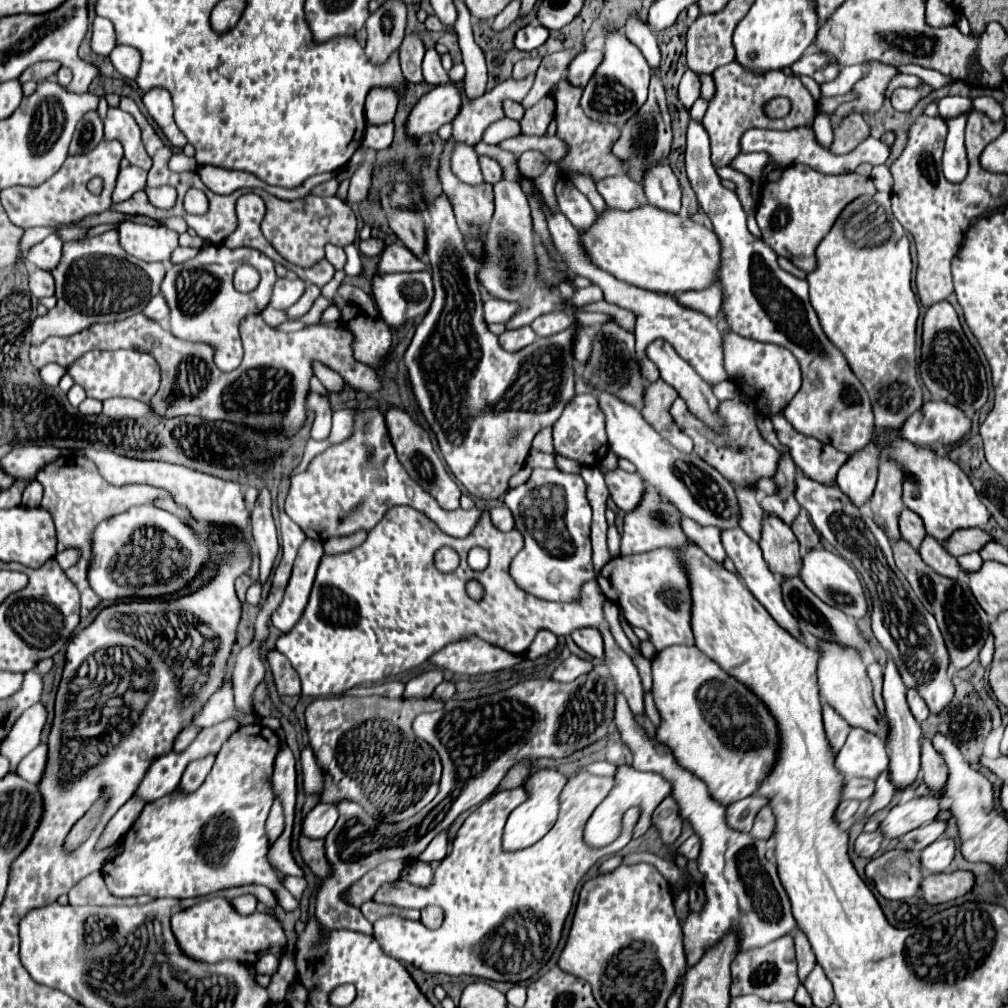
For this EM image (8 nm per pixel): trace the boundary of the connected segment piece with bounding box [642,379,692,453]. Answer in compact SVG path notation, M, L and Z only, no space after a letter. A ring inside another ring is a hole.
M656 379L646 391L646 407L642 409L642 415L660 435L664 435L672 445L676 445L676 449L690 453L692 441L680 429L676 429L676 425L672 425L670 421L672 417L668 417L668 409L676 397L678 393L674 387L670 387L662 379Z

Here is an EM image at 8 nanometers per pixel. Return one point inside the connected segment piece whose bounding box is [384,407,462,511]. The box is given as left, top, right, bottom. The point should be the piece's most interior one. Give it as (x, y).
(415, 451)

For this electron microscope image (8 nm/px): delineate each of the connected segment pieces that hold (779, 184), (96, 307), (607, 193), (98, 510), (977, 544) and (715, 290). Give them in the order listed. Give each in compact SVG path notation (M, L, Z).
M790 165L784 169L780 181L766 183L762 189L756 215L762 239L776 255L786 255L798 269L808 273L816 269L816 245L824 239L832 221L836 221L836 213L840 213L840 209L860 193L876 193L876 187L868 177L858 173L824 175L806 165Z
M106 231L102 235L90 237L84 241L84 245L76 245L76 241L64 243L62 259L52 269L52 275L56 279L56 307L50 309L46 315L36 317L32 323L32 345L44 343L52 335L70 337L74 333L80 333L96 323L110 323L110 321L122 321L134 313L142 313L142 309L148 305L148 301L160 293L160 283L164 279L164 265L162 263L146 263L132 255L128 255L118 239L118 231Z
M614 175L596 181L596 189L606 201L608 207L614 209L634 209L644 203L644 189L640 183L634 183L628 175Z
M62 455L60 459L48 463L48 467L44 467L36 479L44 487L42 507L46 507L54 517L54 525L58 531L58 551L64 551L64 549L78 549L80 551L78 563L74 567L70 567L66 571L66 575L72 579L72 583L78 587L78 591L82 595L82 617L86 617L100 603L100 597L96 597L96 593L92 593L88 579L86 579L92 529L100 521L104 521L104 517L112 517L114 513L122 513L124 509L128 509L132 505L152 503L156 497L162 497L166 493L162 489L152 489L150 485L116 487L116 485L108 483L104 477L100 477L96 465L82 455L70 455L70 457Z
M960 529L944 543L944 547L954 557L960 557L972 551L980 551L988 541L994 541L994 537L984 529Z
M710 285L700 291L686 291L676 297L682 305L692 305L692 309L700 309L702 313L708 313L708 317L716 317L720 305L722 305L722 291L716 285Z

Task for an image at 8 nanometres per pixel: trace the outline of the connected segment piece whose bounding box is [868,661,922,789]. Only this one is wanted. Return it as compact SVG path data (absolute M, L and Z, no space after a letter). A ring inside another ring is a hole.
M888 661L886 667L882 667L880 663L868 665L868 677L872 679L872 685L874 685L874 701L876 701L876 705L882 713L884 713L884 703L886 703L886 719L890 723L890 735L888 735L888 741L886 741L886 747L890 751L890 765L888 765L890 779L896 787L904 789L916 779L916 775L920 771L920 749L922 749L922 745L920 745L920 735L922 735L920 725L908 709L906 685L902 683L902 677L900 677L900 673L898 673L898 669L892 661ZM882 677L884 677L884 701L882 701Z

